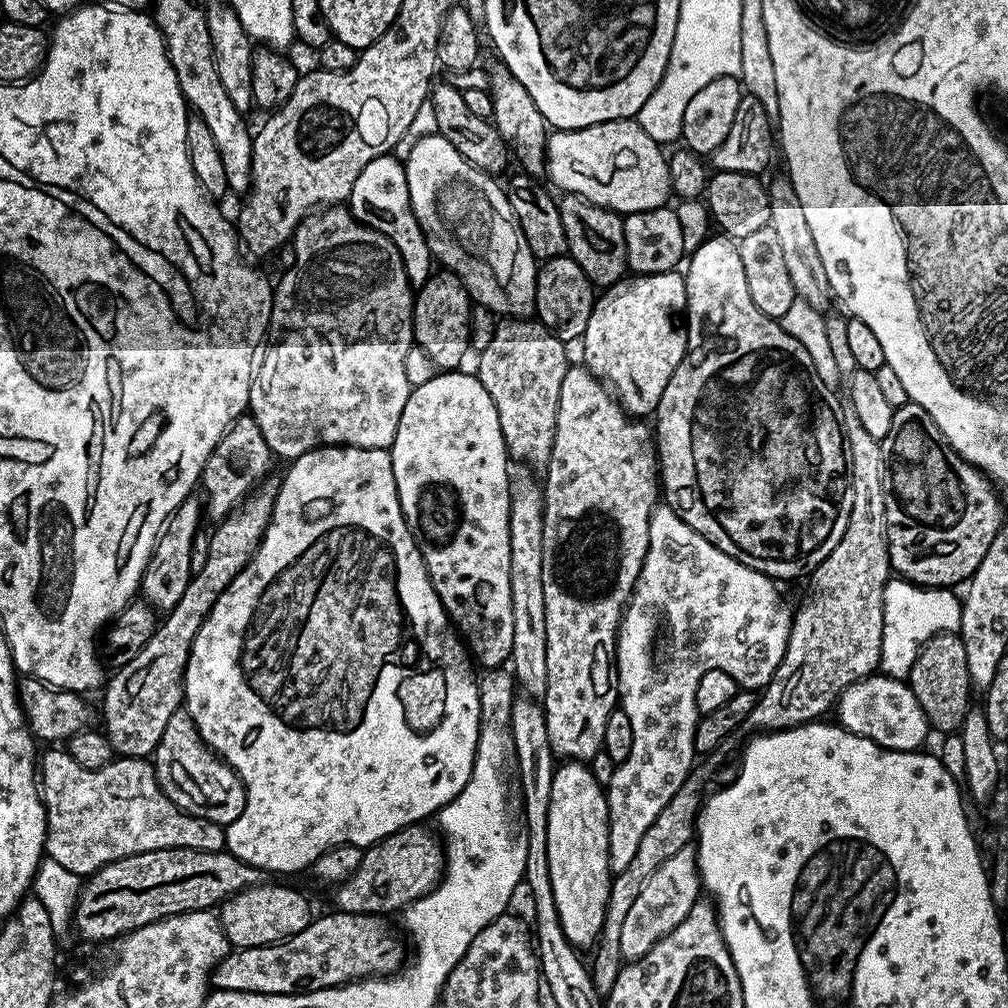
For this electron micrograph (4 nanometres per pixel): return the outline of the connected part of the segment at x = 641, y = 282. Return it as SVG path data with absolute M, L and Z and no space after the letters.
M676 270L649 276L629 275L603 289L595 297L590 322L586 322L586 330L582 337L582 345L584 344L582 364L588 369L590 375L611 389L629 416L648 418L655 413L658 402L662 398L662 390L666 390L666 382L674 378L674 370L678 370L678 362L682 362L686 354L688 345L687 310L684 278Z

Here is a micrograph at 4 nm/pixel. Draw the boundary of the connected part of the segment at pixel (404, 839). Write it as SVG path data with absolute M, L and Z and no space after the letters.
M411 824L365 848L362 866L358 866L346 882L335 885L335 907L350 914L384 916L388 912L399 913L418 898L433 892L444 877L446 857L441 837L424 827L428 826Z

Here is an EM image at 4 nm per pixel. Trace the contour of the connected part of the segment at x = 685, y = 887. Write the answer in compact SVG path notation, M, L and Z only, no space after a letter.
M692 844L682 846L678 854L666 858L658 870L650 876L650 882L642 886L638 899L633 903L629 913L626 914L625 924L622 926L620 939L620 954L625 961L639 962L643 960L650 949L661 940L701 899L702 885L700 883L700 868L696 864L696 850Z

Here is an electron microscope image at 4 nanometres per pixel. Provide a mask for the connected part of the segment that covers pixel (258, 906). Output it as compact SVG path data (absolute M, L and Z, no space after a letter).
M261 882L224 901L219 905L218 915L229 945L238 949L280 944L283 940L289 940L294 934L306 930L314 918L314 911L312 912L311 902L298 889L286 884Z

